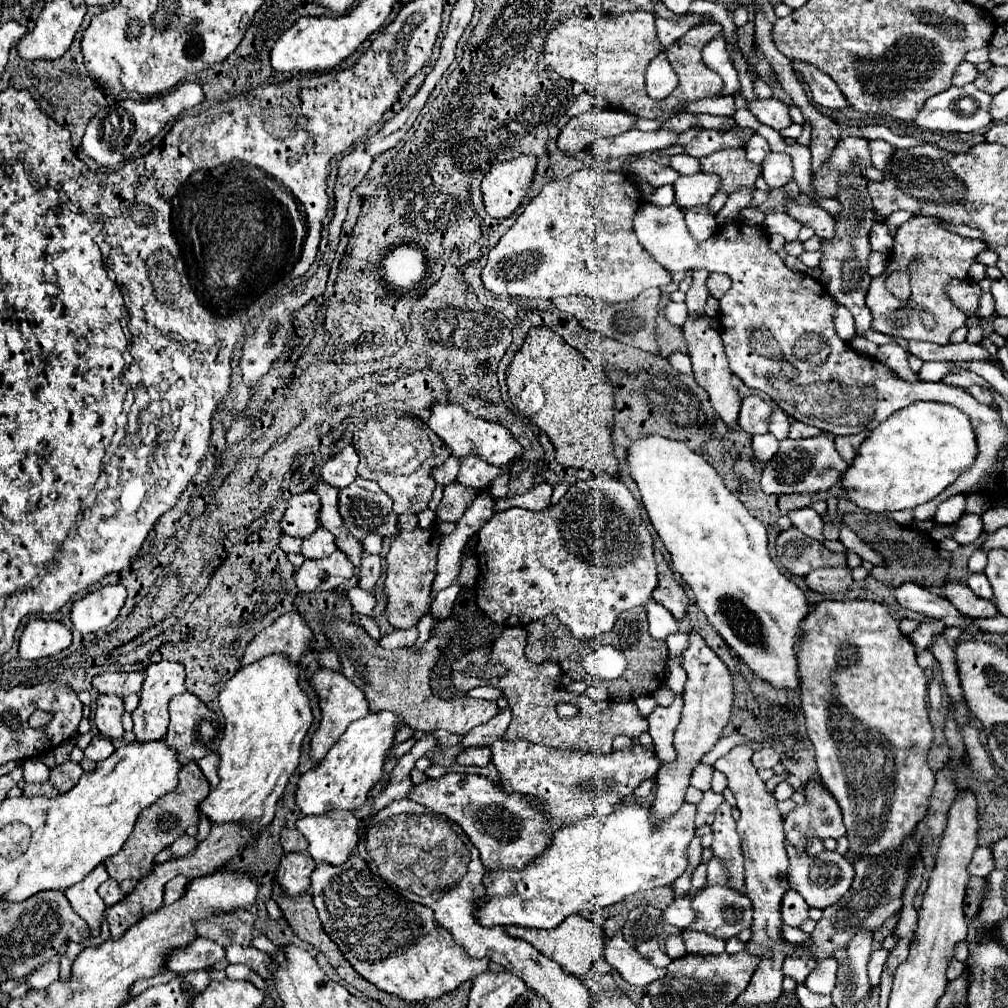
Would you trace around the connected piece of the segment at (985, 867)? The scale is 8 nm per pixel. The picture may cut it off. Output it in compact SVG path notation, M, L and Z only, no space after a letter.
M977 847L969 863L969 875L987 877L993 871L993 853L989 847Z

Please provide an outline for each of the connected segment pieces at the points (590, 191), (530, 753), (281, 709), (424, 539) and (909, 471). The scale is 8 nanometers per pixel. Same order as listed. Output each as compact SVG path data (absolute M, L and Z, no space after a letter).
M581 169L565 179L547 183L541 193L525 207L515 225L489 251L483 273L505 273L517 283L489 283L489 291L505 291L511 297L555 299L569 295L585 295L605 303L621 303L637 299L639 293L651 287L671 283L671 273L661 267L649 251L645 251L633 233L633 215L641 205L641 193L635 183L621 173L601 169Z
M503 739L491 747L491 753L505 789L525 793L543 801L545 811L551 817L553 829L561 829L583 817L613 813L613 807L623 801L623 797L631 795L641 781L651 779L661 767L657 755L645 751L641 745L633 747L631 751L597 755L579 751L559 751L529 741Z
M269 655L261 661L255 661L253 665L241 667L227 683L225 689L221 689L219 695L219 707L225 717L225 735L219 745L219 785L217 789L211 789L209 797L201 801L199 811L201 815L209 817L213 823L245 823L253 833L259 833L261 829L269 827L277 801L281 799L289 777L297 771L299 755L303 739L311 727L313 713L311 703L305 691L299 687L299 673L301 667L297 663L291 663L287 657Z
M419 527L411 533L399 531L389 547L387 553L387 579L385 579L385 593L387 593L387 613L389 621L397 629L411 629L419 623L421 617L431 613L433 601L433 581L435 581L435 563L437 551L441 543L441 533L433 527L429 531L421 531Z
M915 401L893 413L861 443L853 465L843 473L849 499L869 511L913 509L935 499L977 459L977 435L967 413L953 405Z

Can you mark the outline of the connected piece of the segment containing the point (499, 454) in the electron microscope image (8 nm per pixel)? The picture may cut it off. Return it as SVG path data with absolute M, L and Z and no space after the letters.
M433 403L431 407L431 417L427 419L427 425L449 445L449 449L453 451L455 457L467 457L467 455L477 455L483 461L489 461L491 465L497 467L507 467L511 465L515 459L519 459L523 455L523 447L515 441L515 437L511 435L509 429L497 425L497 423L489 423L483 421L479 417L473 417L471 413L467 413L463 407L459 405L451 405L451 403Z

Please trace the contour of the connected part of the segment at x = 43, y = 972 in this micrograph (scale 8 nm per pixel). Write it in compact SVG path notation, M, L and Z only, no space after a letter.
M47 961L45 965L41 965L37 971L33 971L27 977L27 983L33 989L43 989L43 987L49 987L57 979L59 979L59 961Z

